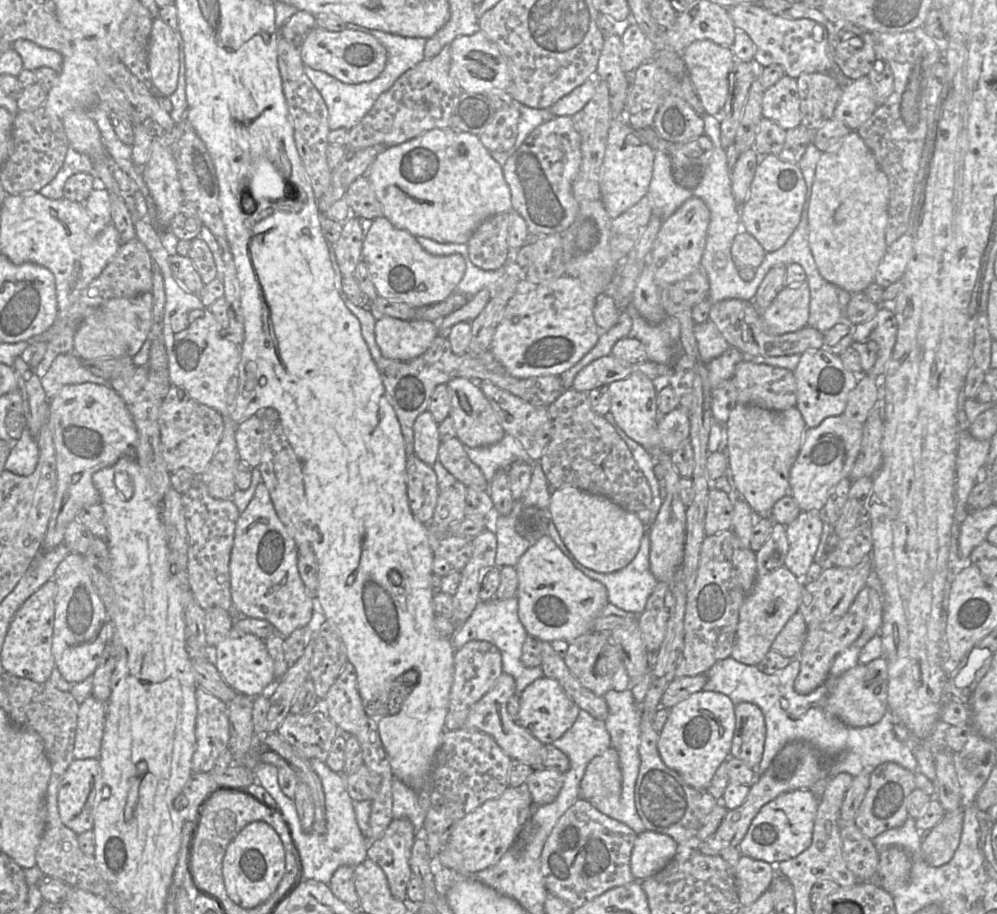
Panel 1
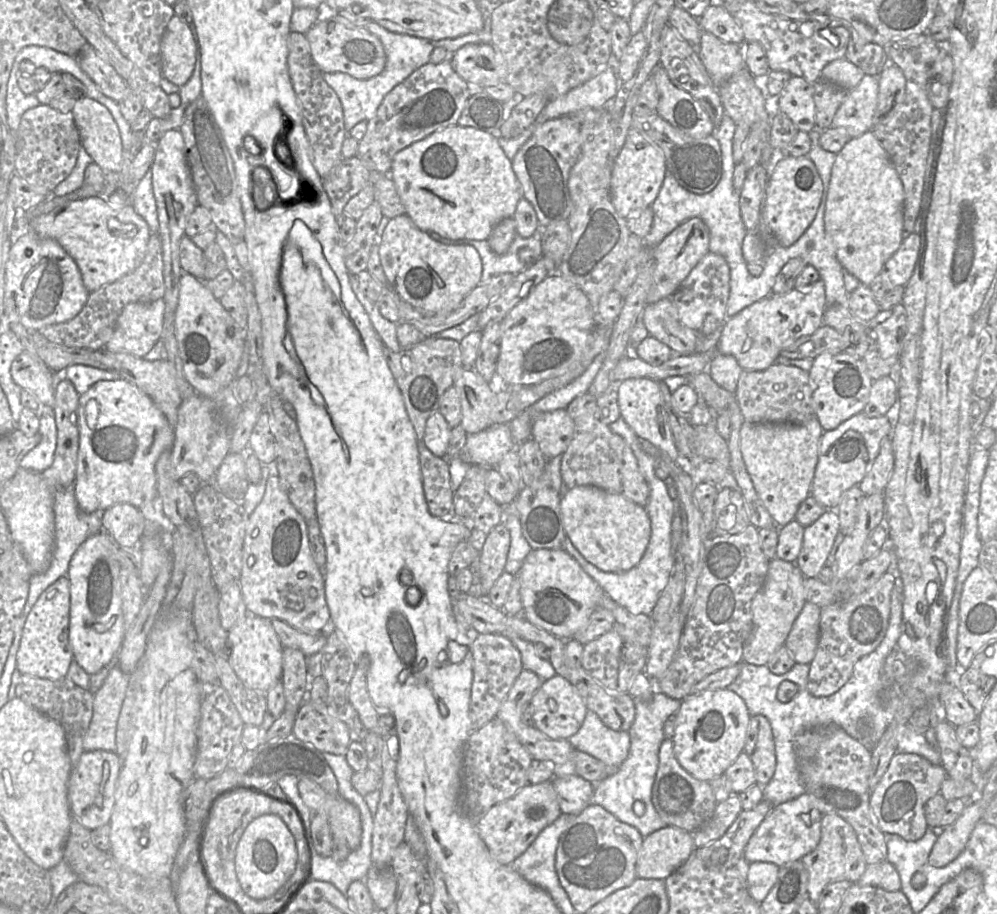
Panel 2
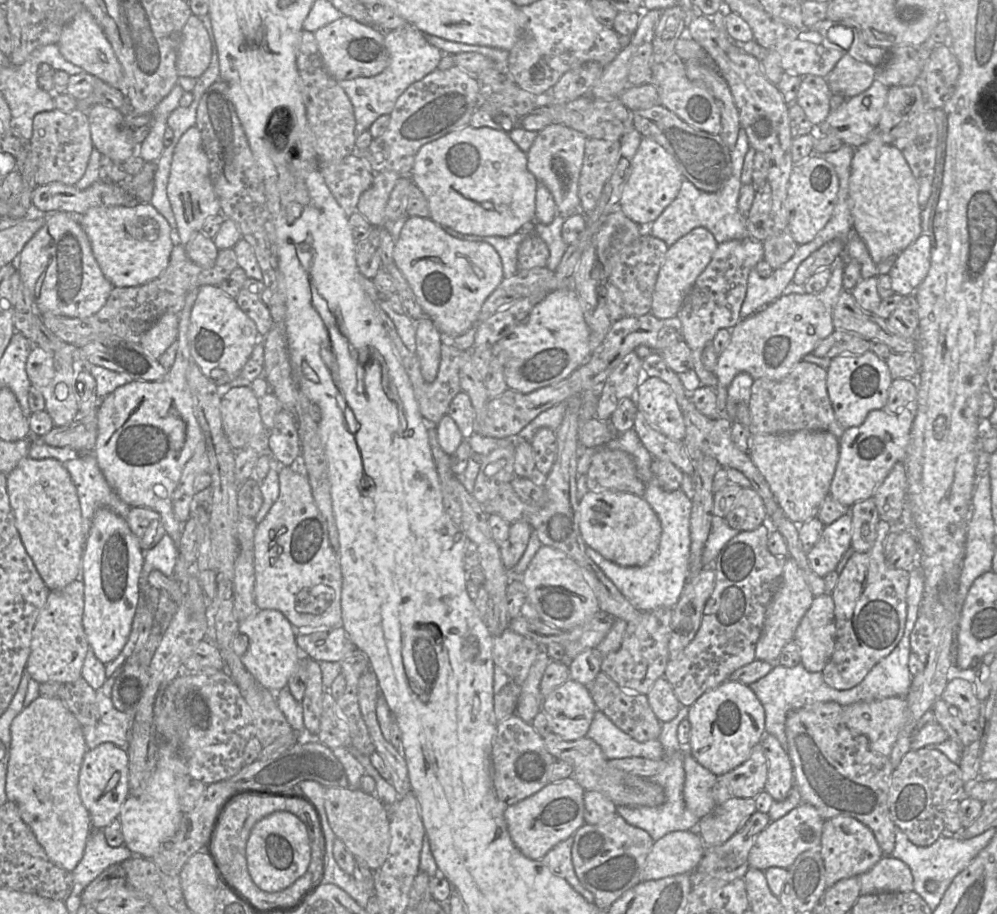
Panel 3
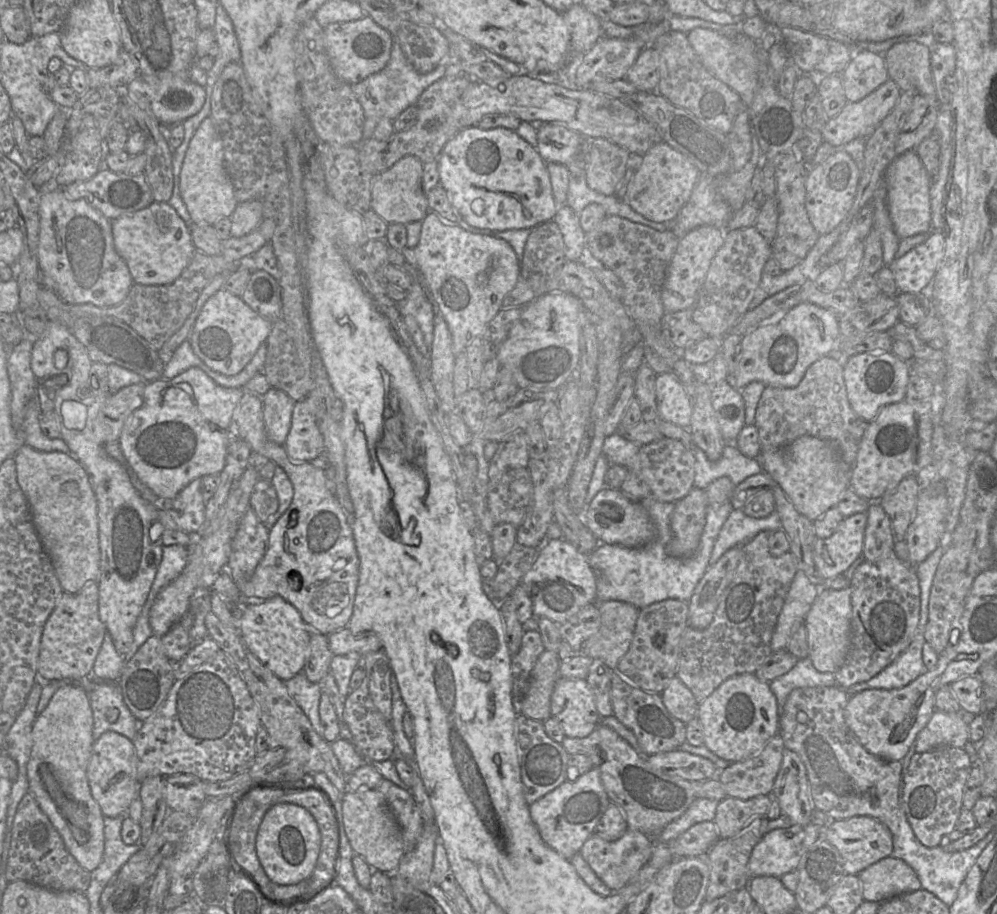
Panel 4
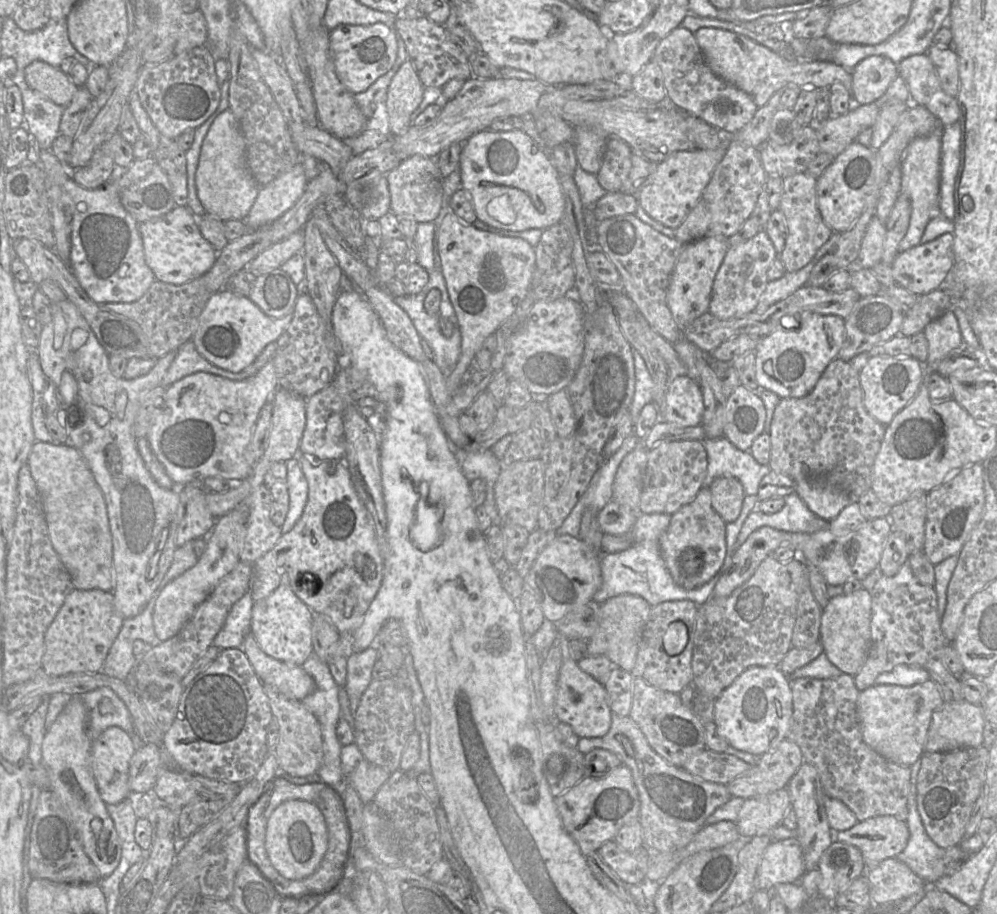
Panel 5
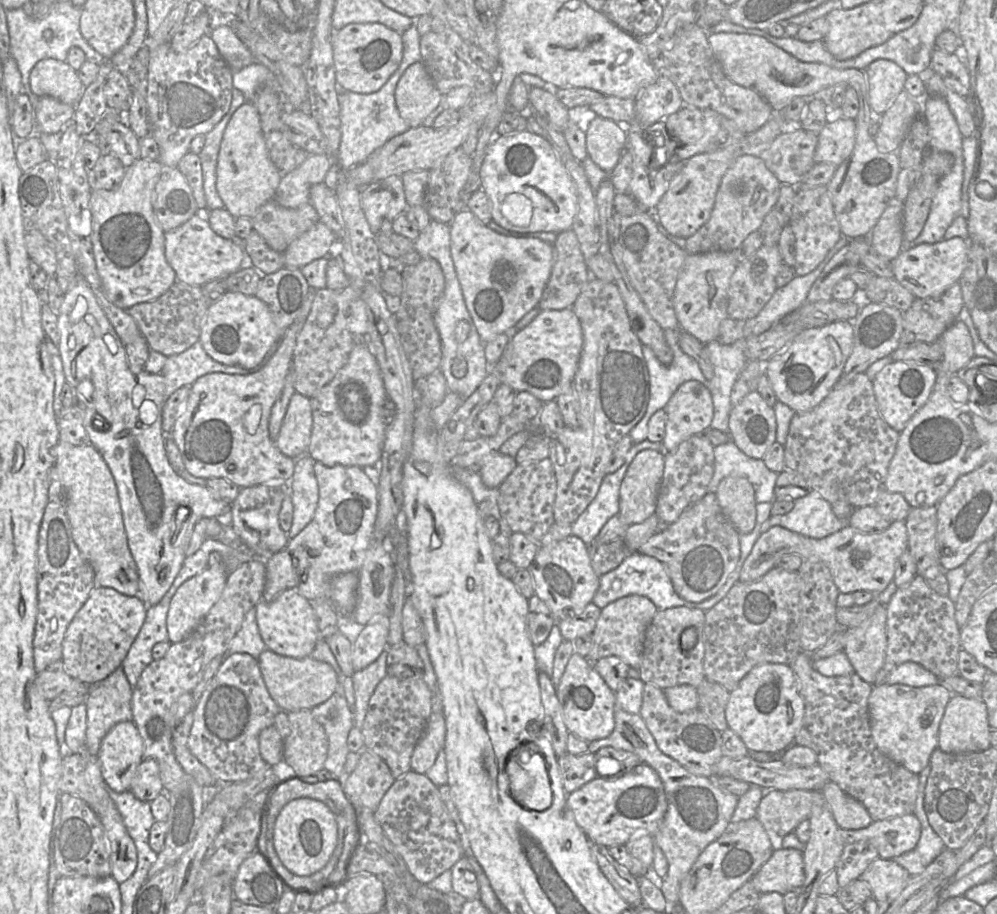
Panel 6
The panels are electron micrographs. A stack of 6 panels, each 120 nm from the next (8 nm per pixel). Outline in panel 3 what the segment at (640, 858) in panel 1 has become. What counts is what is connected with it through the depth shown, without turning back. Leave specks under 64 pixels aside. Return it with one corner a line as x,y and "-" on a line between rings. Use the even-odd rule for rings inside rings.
674,831
654,841
640,872
640,882
692,873
705,851
694,831

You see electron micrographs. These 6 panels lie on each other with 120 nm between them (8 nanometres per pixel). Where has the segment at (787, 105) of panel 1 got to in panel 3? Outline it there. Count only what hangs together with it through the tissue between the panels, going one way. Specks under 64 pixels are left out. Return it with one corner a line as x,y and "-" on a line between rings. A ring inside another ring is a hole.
807,75
802,77
796,104
803,109
808,120
817,127
831,113
830,99
832,95
826,78

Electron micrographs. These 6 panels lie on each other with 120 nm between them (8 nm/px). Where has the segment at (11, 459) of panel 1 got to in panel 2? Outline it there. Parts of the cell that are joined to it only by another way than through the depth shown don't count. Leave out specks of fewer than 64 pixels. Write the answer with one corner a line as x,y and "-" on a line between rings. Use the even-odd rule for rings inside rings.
42,406
40,412
37,413
40,416
38,434
41,436
41,441
23,457
20,468
42,472
48,469
54,461
57,446
57,427
53,408

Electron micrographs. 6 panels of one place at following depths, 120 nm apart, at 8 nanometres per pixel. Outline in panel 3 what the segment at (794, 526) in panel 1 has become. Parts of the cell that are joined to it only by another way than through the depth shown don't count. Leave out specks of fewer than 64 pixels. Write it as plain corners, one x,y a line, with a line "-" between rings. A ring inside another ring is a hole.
849,513
826,525
816,544
807,552
812,571
824,577
835,571
846,551
851,548
852,521

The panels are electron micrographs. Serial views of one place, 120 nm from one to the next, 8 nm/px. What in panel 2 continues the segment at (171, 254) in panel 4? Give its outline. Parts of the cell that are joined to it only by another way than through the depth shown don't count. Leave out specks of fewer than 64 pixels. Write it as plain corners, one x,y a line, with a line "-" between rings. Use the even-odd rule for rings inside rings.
100,197
73,200
50,213
32,216
28,219
28,225
38,237
54,239
65,249
76,262
89,292
132,272
144,256
152,234
146,221
135,211
132,204
113,207

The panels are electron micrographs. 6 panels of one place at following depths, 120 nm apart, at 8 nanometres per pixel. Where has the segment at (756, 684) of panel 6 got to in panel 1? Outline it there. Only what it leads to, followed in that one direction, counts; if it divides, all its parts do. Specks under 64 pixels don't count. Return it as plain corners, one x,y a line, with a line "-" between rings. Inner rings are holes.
701,690
670,708
669,716
659,732
657,749
664,764
680,774
683,780
697,790
707,790
716,770
730,755
735,730
735,704
726,695

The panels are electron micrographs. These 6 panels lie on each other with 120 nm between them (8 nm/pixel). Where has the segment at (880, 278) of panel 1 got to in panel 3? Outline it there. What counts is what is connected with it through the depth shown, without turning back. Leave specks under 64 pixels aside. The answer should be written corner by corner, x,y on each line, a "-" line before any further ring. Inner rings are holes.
923,232
918,239
898,254
888,272
892,290
903,296
914,295
928,274
931,239

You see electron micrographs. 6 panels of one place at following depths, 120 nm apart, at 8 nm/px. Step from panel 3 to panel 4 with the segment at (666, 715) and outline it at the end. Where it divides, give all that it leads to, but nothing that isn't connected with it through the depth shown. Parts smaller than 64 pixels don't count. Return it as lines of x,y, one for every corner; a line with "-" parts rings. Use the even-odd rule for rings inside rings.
677,677
670,680
660,694
669,713
685,724
697,718
697,701
688,687

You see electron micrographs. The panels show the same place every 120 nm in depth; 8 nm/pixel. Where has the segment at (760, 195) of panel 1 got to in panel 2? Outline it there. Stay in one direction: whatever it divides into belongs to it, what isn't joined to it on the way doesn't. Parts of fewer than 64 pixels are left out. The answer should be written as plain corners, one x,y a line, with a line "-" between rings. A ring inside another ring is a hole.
806,156
782,157
768,176
761,222
775,234
781,247
794,244
813,222
823,195
823,183
815,164

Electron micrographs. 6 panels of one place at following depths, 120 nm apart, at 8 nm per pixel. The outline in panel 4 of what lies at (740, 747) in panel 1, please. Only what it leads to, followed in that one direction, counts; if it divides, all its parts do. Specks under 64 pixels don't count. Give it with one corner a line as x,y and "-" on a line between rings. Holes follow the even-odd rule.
784,749
779,772
772,793
792,824
806,825
812,821
815,811
809,789
806,767
793,751

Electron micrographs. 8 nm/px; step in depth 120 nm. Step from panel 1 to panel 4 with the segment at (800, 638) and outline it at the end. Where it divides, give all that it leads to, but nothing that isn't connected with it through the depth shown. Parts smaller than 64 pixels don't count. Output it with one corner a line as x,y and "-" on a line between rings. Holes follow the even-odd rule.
822,587
804,621
807,630
808,657
817,671
836,673
843,665
850,645
851,618
850,590

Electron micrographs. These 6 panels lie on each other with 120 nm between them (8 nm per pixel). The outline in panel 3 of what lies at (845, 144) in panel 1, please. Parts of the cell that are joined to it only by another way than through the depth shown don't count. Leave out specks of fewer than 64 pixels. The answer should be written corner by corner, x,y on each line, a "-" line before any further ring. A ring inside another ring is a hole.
867,141
855,148
849,176
849,207
852,228
866,245
868,253
876,265
888,258
896,257
913,244
923,233
921,212
918,202
918,183
903,154
893,145

